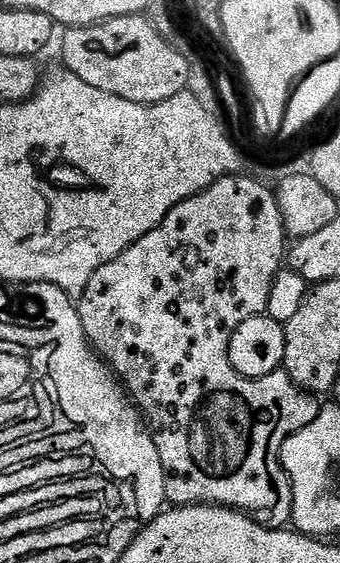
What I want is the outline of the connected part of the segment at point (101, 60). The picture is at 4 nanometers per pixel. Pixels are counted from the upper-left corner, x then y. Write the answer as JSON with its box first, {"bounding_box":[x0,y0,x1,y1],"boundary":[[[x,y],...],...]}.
{"bounding_box":[63,16,193,105],"boundary":[[[146,16],[114,17],[108,21],[99,21],[96,25],[76,25],[68,28],[63,37],[63,62],[73,75],[85,79],[89,87],[129,99],[142,105],[156,105],[188,88],[187,80],[193,77],[187,57],[172,42],[166,41]]]}

